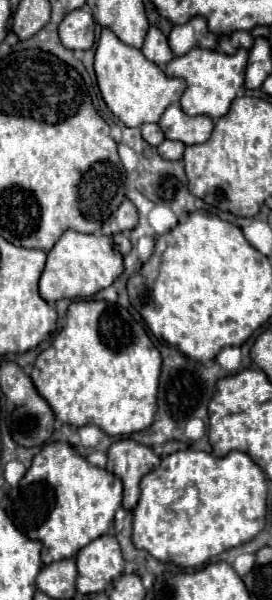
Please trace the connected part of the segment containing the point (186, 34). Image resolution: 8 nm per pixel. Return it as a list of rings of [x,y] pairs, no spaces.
[[[192,17],[190,23],[176,25],[168,37],[174,55],[186,55],[190,47],[218,47],[218,39],[208,31],[204,17]]]

